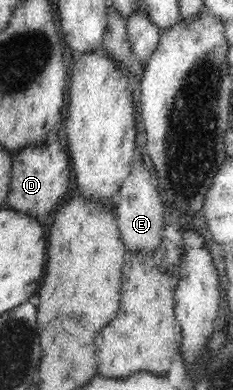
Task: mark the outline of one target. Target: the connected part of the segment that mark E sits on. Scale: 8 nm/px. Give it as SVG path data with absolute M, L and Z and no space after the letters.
M140 156L130 166L130 174L122 182L122 186L116 194L115 215L120 236L124 246L127 248L125 257L128 259L132 252L152 252L162 243L164 236L162 230L166 226L166 205L163 196L157 186L150 183L146 165Z

